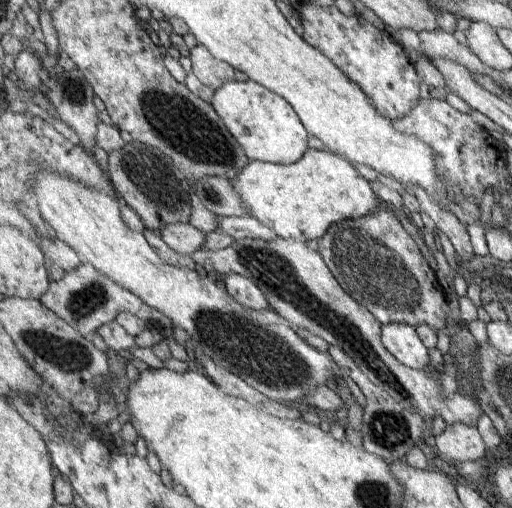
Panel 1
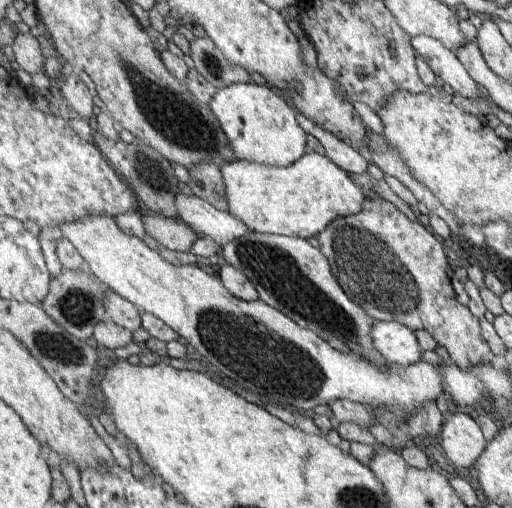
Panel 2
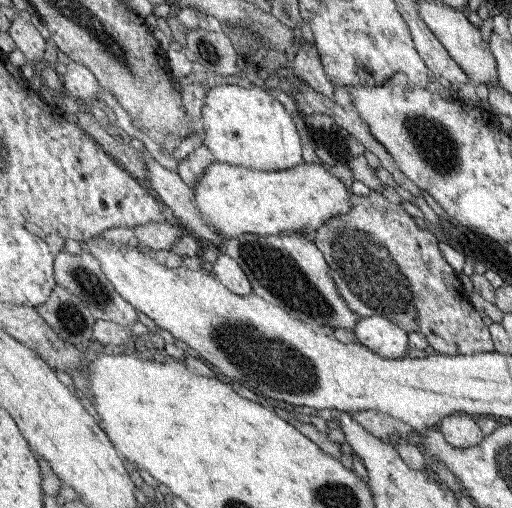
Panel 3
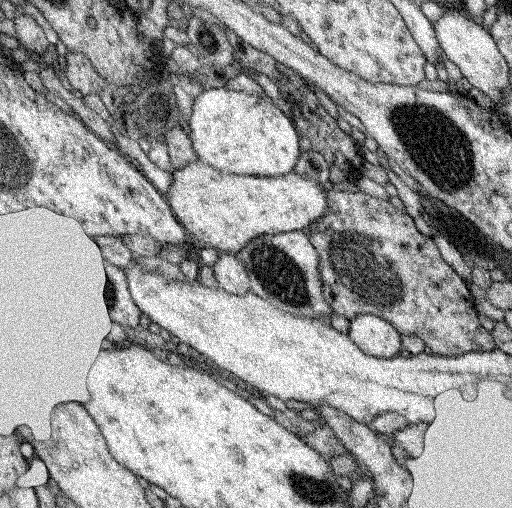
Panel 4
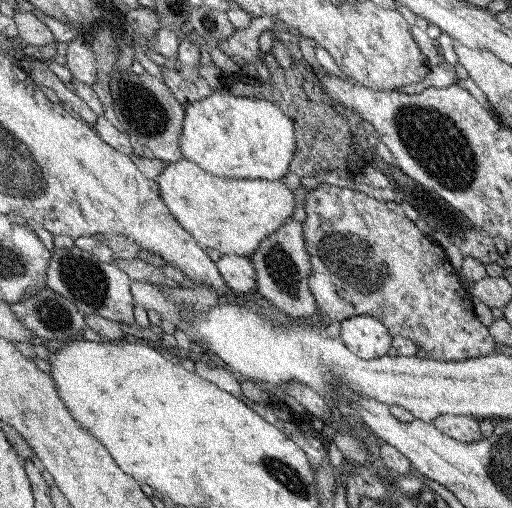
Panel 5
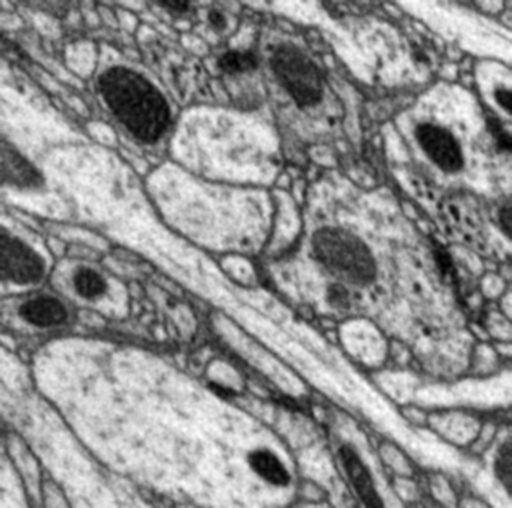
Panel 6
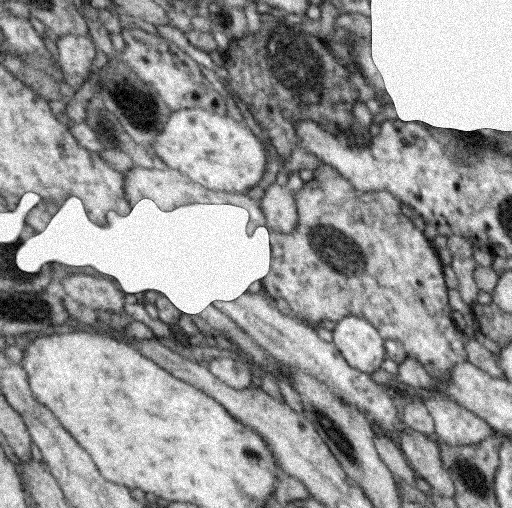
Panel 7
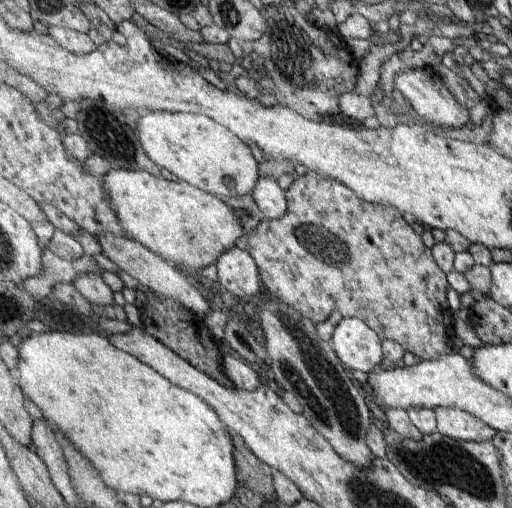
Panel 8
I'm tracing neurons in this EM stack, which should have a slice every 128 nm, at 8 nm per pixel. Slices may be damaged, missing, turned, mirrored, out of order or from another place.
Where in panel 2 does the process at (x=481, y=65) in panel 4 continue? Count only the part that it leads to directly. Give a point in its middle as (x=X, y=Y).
(x=420, y=14)

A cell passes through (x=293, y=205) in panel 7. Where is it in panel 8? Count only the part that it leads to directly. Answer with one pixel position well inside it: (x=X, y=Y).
(x=271, y=197)

